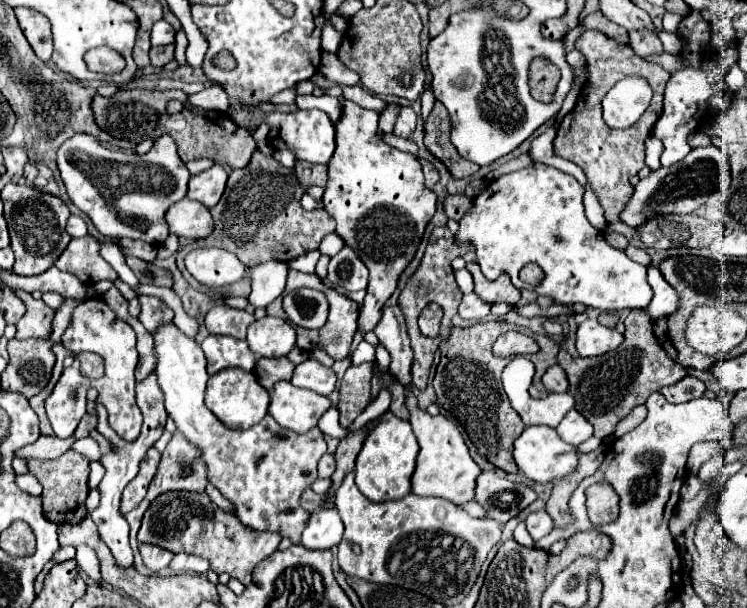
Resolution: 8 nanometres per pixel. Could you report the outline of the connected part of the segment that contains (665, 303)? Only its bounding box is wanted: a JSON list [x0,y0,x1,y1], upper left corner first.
[644,267,680,319]

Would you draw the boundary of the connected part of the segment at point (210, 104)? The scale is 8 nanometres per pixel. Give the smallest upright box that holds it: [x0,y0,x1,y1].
[190,85,228,111]

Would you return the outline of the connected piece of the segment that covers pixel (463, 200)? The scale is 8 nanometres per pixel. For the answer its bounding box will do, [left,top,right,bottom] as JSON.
[444,195,472,221]

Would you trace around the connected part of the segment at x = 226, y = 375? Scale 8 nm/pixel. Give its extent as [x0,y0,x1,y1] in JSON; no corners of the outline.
[206,369,270,429]

